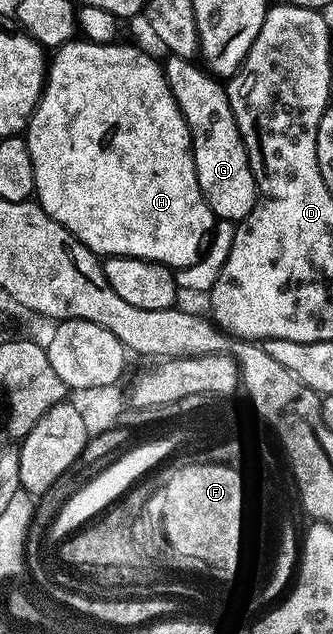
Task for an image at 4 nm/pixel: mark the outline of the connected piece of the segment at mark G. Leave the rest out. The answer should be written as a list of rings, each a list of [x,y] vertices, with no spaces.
[[[172,55],[166,58],[163,61],[165,78],[193,140],[195,175],[199,179],[201,194],[205,196],[214,218],[234,223],[242,221],[255,207],[257,184],[231,111],[226,86],[196,60]]]

